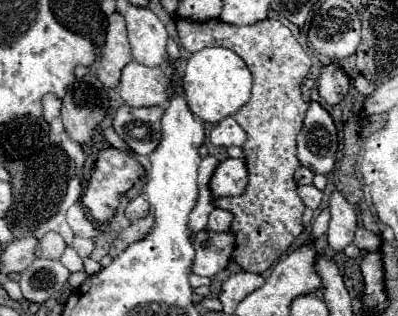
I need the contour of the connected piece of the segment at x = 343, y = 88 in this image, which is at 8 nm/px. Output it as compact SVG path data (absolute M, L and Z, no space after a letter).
M330 63L330 65L322 67L318 91L330 105L340 103L344 99L344 95L348 93L348 89L350 89L350 83L338 63Z

